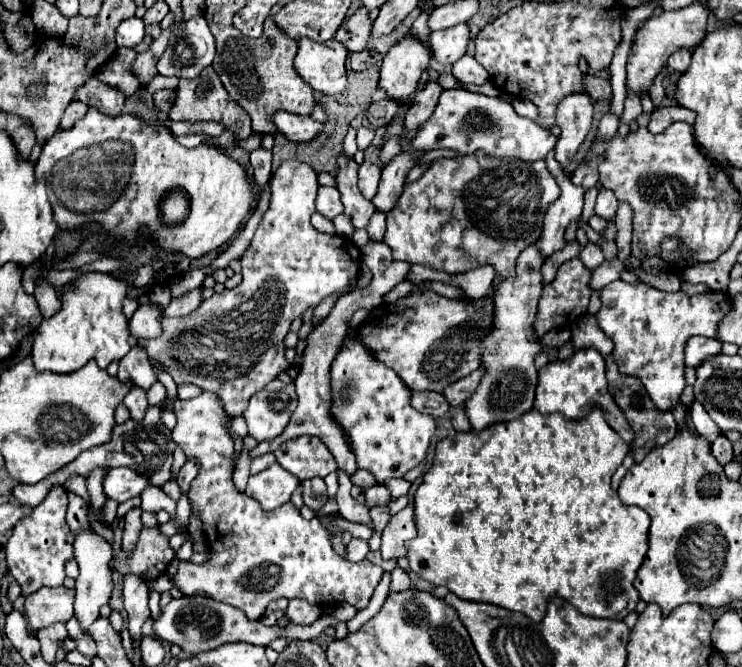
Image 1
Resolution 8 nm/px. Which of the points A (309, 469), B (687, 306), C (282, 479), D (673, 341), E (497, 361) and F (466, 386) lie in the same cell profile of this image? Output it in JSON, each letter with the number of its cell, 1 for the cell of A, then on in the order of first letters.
{"A":1,"B":2,"C":3,"D":2,"E":4,"F":5}

